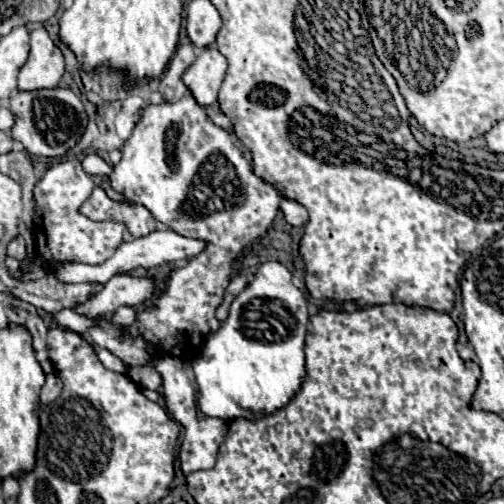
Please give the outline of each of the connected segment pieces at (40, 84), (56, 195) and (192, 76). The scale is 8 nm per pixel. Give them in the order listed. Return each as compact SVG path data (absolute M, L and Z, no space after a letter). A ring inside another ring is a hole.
M44 28L30 30L30 56L18 72L18 90L56 88L64 74L62 50Z
M66 160L52 166L44 178L34 188L36 198L36 214L42 214L42 226L46 232L46 246L40 248L42 258L48 264L60 262L84 262L84 264L102 264L108 260L116 248L124 242L126 228L116 222L92 222L80 214L80 204L92 194L92 188L102 186L112 200L124 200L122 194L112 190L106 178L90 176L82 170L80 160ZM48 248L48 254L46 254Z
M206 46L198 50L194 64L184 72L182 80L190 88L192 96L200 106L210 106L218 98L220 84L226 72L226 58L216 46Z

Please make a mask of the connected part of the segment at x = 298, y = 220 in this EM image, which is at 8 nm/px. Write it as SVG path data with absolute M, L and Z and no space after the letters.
M284 198L284 200L280 202L280 210L284 212L286 222L292 224L292 226L304 226L304 224L308 222L308 212L306 212L306 208L304 208L302 204L298 204L296 200Z

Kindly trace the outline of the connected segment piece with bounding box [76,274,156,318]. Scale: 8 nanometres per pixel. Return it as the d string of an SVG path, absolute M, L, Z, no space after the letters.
M118 274L104 284L104 290L90 296L88 302L76 308L78 314L96 318L102 314L112 314L120 306L140 306L148 298L152 298L156 286L150 276L134 276L134 274Z

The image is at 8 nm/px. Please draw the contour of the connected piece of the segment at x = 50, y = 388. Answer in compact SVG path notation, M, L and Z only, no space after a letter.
M52 372L46 376L46 384L42 386L42 392L40 392L40 402L50 404L60 396L60 392L62 392L62 380Z

